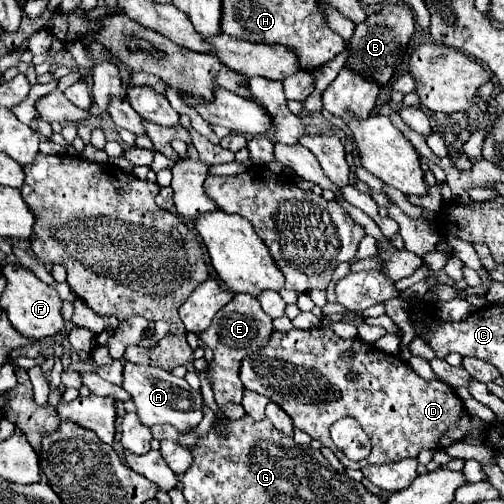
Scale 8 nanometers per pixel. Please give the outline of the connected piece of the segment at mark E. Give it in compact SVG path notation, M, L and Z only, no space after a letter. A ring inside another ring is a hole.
M235 294L233 300L215 314L215 320L211 322L211 326L205 332L201 332L203 344L213 350L213 362L207 364L205 372L211 380L215 402L221 408L225 408L227 404L241 404L241 398L245 392L245 386L239 378L241 362L245 356L263 348L267 344L269 336L273 334L273 330L275 328L273 328L271 318L261 312L261 306L253 296Z

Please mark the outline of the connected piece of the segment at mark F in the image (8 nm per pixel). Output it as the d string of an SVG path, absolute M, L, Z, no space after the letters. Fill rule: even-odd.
M7 264L1 272L7 278L7 288L1 294L1 306L7 312L7 318L13 328L19 330L19 334L31 340L43 340L59 334L65 328L67 322L61 314L63 300L53 286L41 282L29 268L21 264Z

